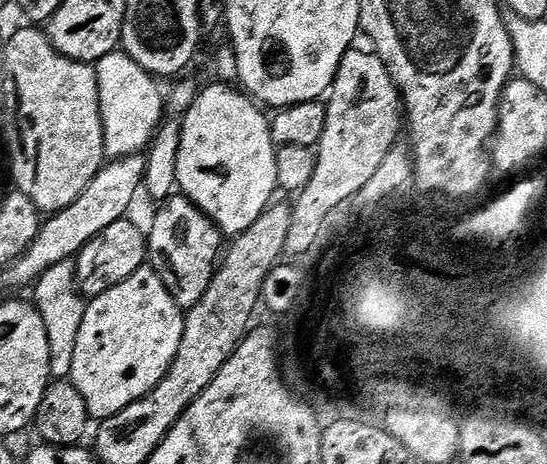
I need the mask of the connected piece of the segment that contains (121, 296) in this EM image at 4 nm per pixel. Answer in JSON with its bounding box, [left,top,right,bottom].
[70,268,184,420]

